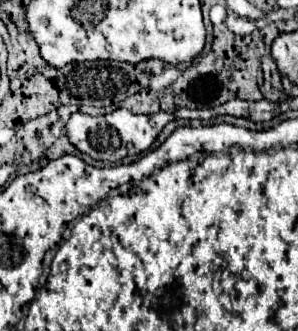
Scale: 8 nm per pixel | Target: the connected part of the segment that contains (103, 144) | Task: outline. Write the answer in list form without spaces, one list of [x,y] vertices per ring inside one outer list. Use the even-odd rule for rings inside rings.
[[[119,108],[105,116],[89,116],[75,112],[71,114],[67,122],[67,138],[69,142],[83,154],[91,156],[93,160],[107,160],[107,162],[119,162],[127,156],[141,154],[149,150],[149,146],[155,142],[157,134],[163,130],[163,126],[173,120],[175,114],[169,112],[157,112],[157,114],[133,114],[125,108]]]

